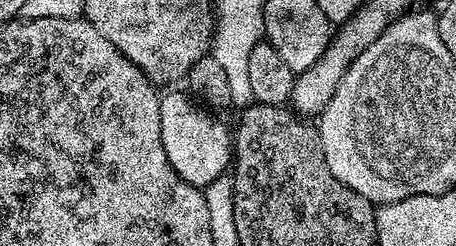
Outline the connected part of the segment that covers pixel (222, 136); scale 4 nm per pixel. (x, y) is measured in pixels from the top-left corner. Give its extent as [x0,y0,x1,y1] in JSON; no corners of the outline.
[160,91,234,189]

